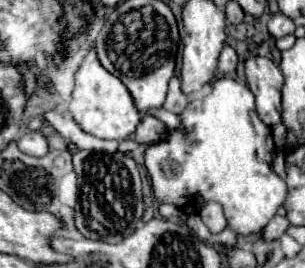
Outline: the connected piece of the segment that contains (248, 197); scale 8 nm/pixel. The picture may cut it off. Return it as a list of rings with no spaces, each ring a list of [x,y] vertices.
[[[228,77],[214,81],[206,97],[192,99],[190,105],[184,109],[184,113],[180,113],[180,129],[170,129],[164,139],[146,147],[144,165],[150,175],[156,199],[160,203],[172,203],[180,209],[190,207],[192,211],[200,211],[208,201],[216,201],[224,207],[228,227],[234,233],[242,237],[260,233],[288,197],[286,181],[278,177],[272,169],[272,157],[268,145],[270,135],[272,131],[268,125],[260,121],[254,105],[254,95],[246,85]]]

